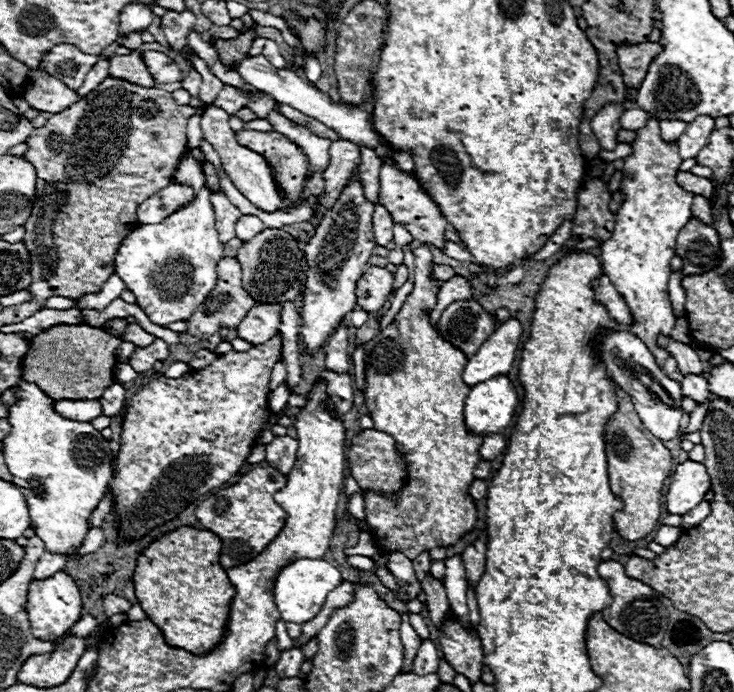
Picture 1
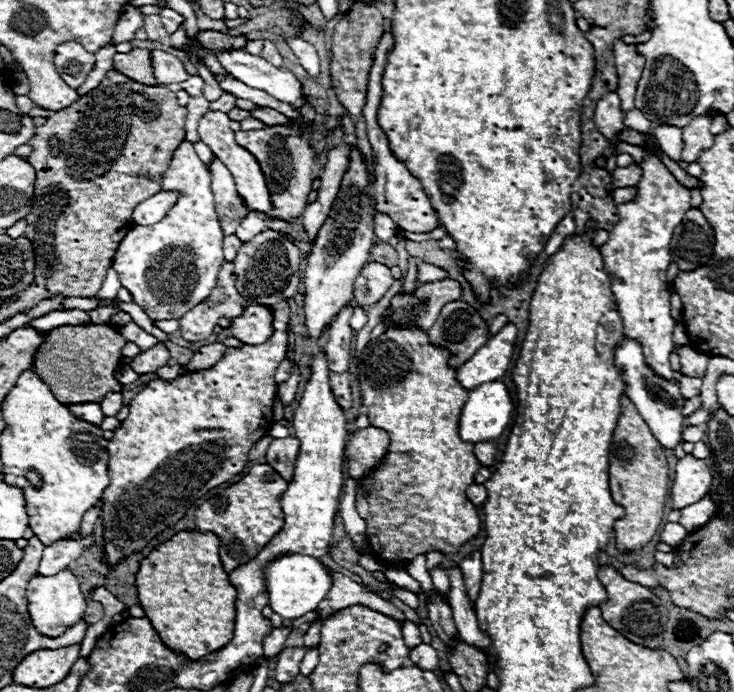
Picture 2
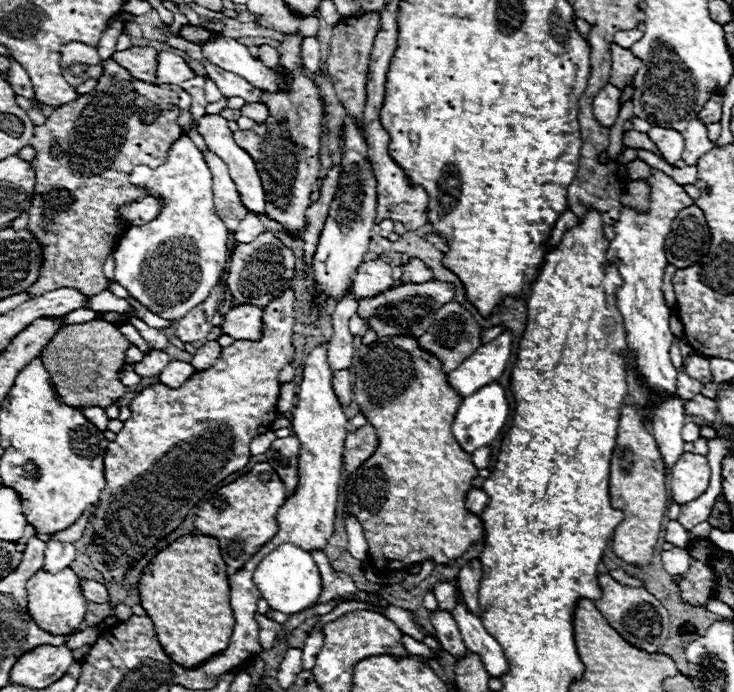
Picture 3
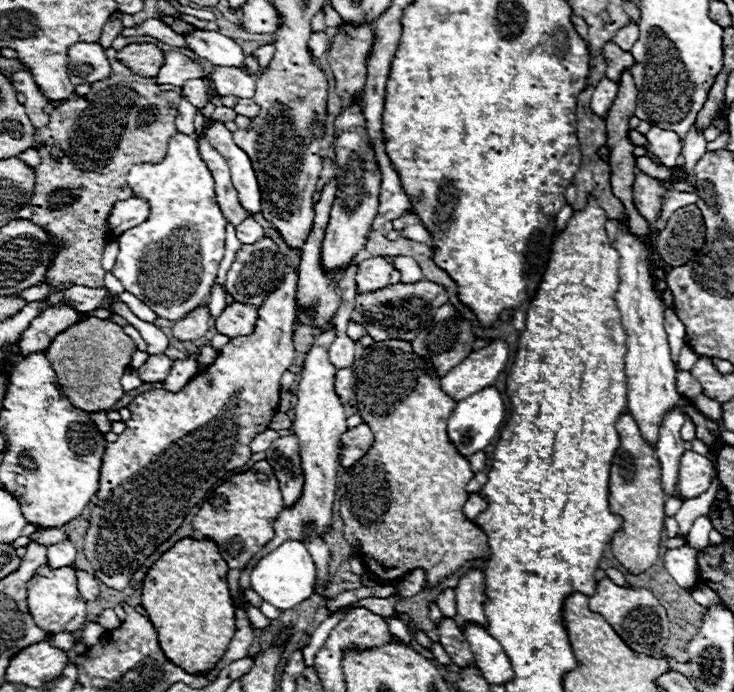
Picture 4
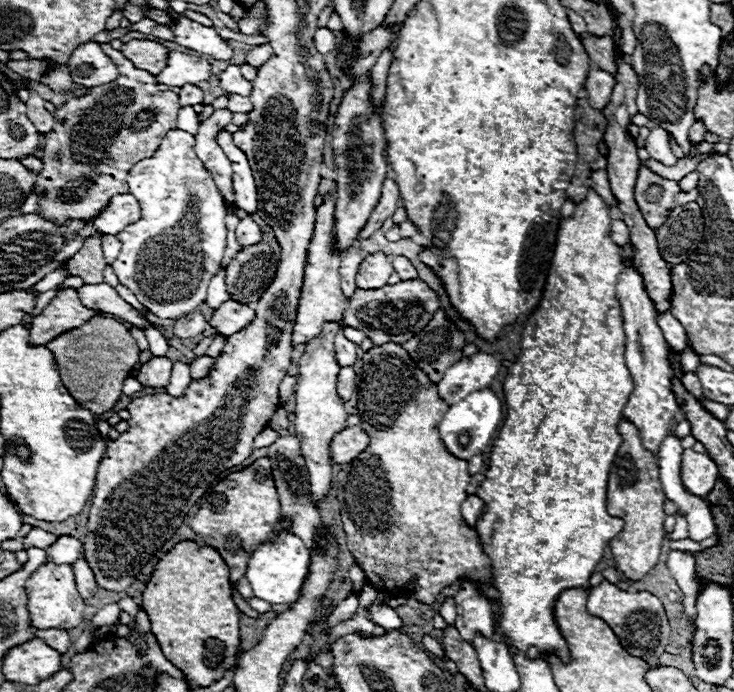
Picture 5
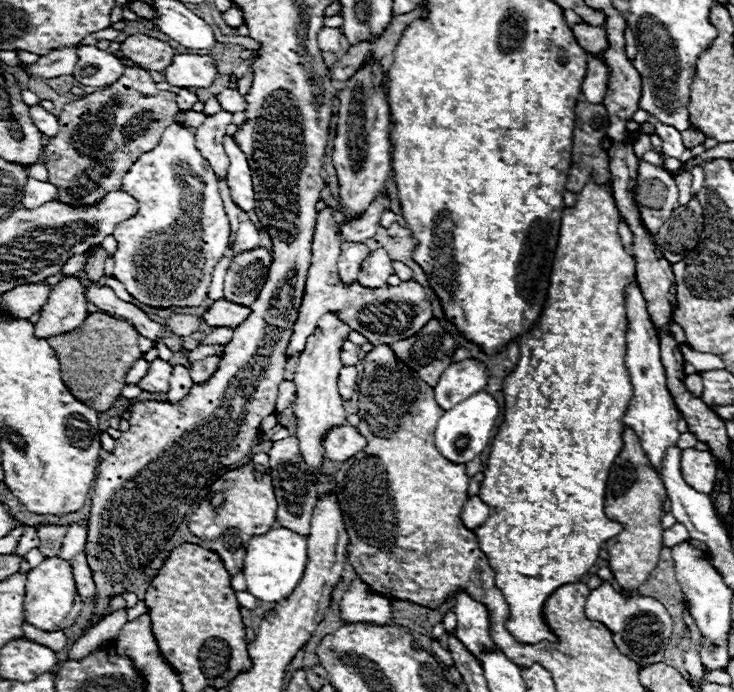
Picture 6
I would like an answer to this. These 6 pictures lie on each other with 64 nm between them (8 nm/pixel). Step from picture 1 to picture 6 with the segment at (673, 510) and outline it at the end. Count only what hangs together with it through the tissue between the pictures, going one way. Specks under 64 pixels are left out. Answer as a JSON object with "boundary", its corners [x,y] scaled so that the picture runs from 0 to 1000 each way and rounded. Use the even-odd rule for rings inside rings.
{"boundary":[[[946,647],[929,650],[929,665],[926,665],[926,679],[929,691],[940,705],[956,714],[967,714],[973,708],[975,697],[975,668],[967,659],[967,653],[954,653]]]}

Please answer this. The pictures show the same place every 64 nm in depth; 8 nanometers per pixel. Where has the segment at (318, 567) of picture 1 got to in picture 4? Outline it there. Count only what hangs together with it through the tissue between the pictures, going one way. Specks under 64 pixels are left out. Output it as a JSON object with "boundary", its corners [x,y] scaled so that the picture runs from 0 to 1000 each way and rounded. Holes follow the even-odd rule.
{"boundary":[[[390,780],[346,818],[341,829],[341,844],[343,853],[357,861],[357,867],[368,870],[379,882],[395,882],[431,855],[431,818],[411,783]]]}

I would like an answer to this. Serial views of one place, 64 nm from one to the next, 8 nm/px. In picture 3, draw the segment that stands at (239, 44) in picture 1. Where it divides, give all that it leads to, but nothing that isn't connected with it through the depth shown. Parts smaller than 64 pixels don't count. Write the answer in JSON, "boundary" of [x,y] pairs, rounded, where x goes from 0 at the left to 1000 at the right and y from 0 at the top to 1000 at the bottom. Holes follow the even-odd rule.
{"boundary":[[[253,35],[248,40],[248,55],[259,58],[259,61],[272,61],[272,64],[278,64],[278,61],[283,61],[283,58],[292,55],[292,52],[289,52],[289,46],[281,43],[281,40],[267,40],[267,38]]]}

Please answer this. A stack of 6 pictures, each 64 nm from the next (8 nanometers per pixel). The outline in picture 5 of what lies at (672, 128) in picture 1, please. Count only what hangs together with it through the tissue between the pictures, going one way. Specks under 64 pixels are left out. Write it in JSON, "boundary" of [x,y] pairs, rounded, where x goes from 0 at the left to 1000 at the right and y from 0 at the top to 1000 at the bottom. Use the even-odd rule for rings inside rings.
{"boundary":[[[894,182],[894,185],[886,188],[877,214],[886,220],[886,225],[888,225],[891,231],[902,234],[905,240],[918,240],[918,237],[924,234],[924,228],[918,225],[918,220],[916,220],[916,214],[913,214],[913,197],[910,197],[910,191],[907,191],[905,185],[899,185],[899,182]]]}

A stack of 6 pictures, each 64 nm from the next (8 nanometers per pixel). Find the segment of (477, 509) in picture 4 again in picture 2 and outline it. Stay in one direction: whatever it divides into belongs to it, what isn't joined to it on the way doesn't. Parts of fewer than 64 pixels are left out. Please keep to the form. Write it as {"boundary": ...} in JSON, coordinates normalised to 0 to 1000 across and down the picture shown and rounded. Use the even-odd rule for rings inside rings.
{"boundary":[[[643,699],[643,702],[638,702],[638,723],[646,728],[646,731],[651,731],[651,728],[657,728],[659,723],[662,723],[662,705],[659,705],[659,699]]]}

